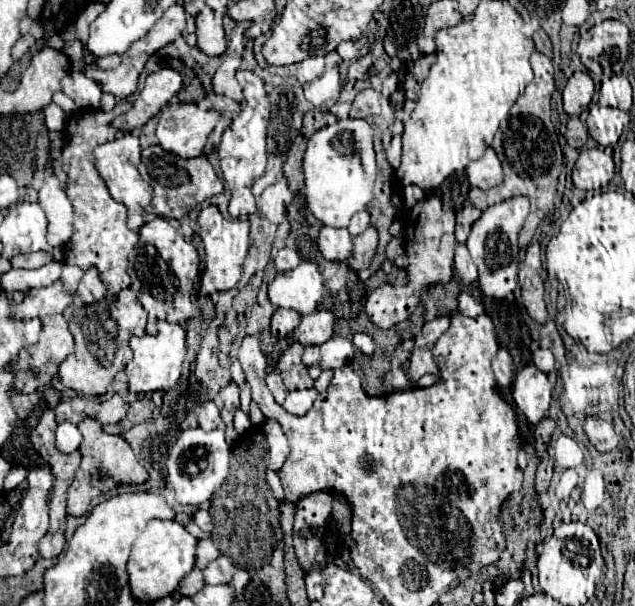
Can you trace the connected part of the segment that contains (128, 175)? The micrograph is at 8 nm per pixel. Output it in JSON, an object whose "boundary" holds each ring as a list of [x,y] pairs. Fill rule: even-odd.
{"boundary":[[[124,134],[122,138],[116,138],[112,142],[100,144],[94,150],[96,156],[96,168],[100,172],[100,176],[104,178],[112,198],[120,204],[124,204],[128,208],[128,228],[138,232],[140,226],[144,224],[144,208],[150,204],[152,200],[152,186],[148,186],[148,182],[144,182],[140,178],[138,172],[138,164],[141,161],[141,145],[138,142],[138,136],[134,134]]]}

